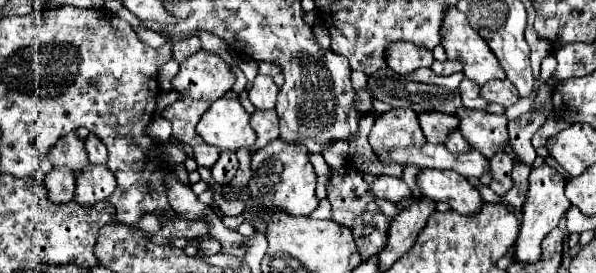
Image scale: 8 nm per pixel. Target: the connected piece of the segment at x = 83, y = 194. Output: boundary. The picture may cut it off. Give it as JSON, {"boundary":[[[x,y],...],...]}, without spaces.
{"boundary":[[[88,163],[86,169],[82,169],[76,175],[74,201],[78,201],[80,205],[94,205],[98,201],[108,199],[114,189],[116,189],[116,181],[114,175],[108,171],[108,167]]]}

